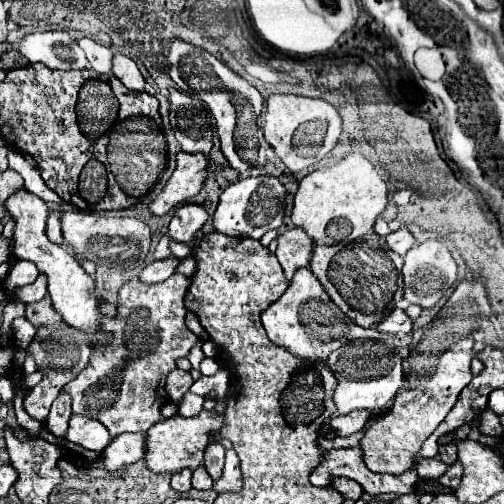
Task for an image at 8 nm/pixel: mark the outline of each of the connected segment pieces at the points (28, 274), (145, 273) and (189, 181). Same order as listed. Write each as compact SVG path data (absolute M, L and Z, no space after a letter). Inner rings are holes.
M16 261L4 279L4 289L12 297L18 287L34 283L36 277L38 277L38 269L32 261Z
M178 259L152 261L150 265L146 265L146 267L140 271L138 279L140 279L142 283L160 283L160 281L166 281L166 279L174 273L176 265L178 265Z
M178 151L178 165L168 179L166 187L160 191L160 195L150 203L150 213L164 215L172 207L182 205L190 201L200 189L208 175L210 163L204 155L190 155L184 151Z

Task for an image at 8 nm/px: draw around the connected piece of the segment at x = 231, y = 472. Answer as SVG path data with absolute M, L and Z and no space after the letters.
M228 449L226 451L226 465L224 465L224 473L222 477L218 479L218 483L214 483L214 489L218 493L222 491L238 491L242 487L242 477L240 477L240 461L238 461L238 455L234 453L234 449Z

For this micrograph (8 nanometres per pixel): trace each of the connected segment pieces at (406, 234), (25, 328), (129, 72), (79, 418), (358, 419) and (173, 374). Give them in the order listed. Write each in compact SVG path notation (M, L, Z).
M404 227L398 229L398 231L394 231L394 233L388 233L384 239L386 239L388 249L394 251L394 253L398 253L400 257L416 243L414 237L412 237L412 233L408 229L404 229Z
M19 317L12 321L12 329L14 329L14 337L16 337L16 345L26 349L28 343L34 339L34 333L36 329L32 327L32 323L28 321L25 317Z
M120 53L114 55L112 73L114 73L114 77L118 77L118 79L120 79L128 89L132 89L132 91L144 91L144 87L146 87L146 81L144 81L140 69L138 69L136 63L134 63L130 57L126 57L126 55L120 55Z
M72 415L66 439L80 445L80 447L84 447L84 449L102 451L110 443L112 437L100 421L88 419L84 415Z
M360 409L360 411L352 411L348 415L338 415L338 417L330 417L330 429L338 435L338 437L350 437L352 433L362 431L362 427L366 425L368 417L372 413L368 409Z
M182 369L170 371L164 389L166 389L166 393L168 393L168 397L170 397L170 401L172 401L174 405L180 405L180 403L182 403L182 397L184 397L184 393L190 389L192 381L194 381L194 379L190 377L190 373L186 373L186 371L182 371Z

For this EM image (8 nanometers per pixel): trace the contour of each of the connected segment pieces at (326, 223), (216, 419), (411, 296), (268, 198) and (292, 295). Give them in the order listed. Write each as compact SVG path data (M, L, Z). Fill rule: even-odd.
M350 153L338 165L316 169L300 181L290 221L306 229L308 237L316 243L336 245L358 241L372 231L376 217L388 203L388 185L383 180L390 180L390 177L384 177L384 171L362 155Z
M202 411L194 417L174 415L164 421L158 421L146 431L146 449L144 449L142 459L144 459L146 467L154 473L162 473L162 471L174 473L184 467L196 469L198 465L204 463L204 449L208 445L210 435L220 431L222 425L224 425L224 419L216 411Z
M430 239L426 243L414 245L404 255L404 299L412 305L420 305L422 309L432 309L448 289L452 289L452 283L456 283L456 261L452 259L448 247L440 239Z
M258 175L258 177L246 177L230 187L220 195L220 203L216 207L216 213L212 217L214 229L218 233L230 235L230 237L250 237L250 239L262 239L262 235L270 229L278 229L284 219L284 197L286 189L276 177Z
M302 267L290 281L286 293L272 303L264 313L262 313L262 325L274 345L284 347L288 353L302 361L326 361L330 353L336 353L340 347L348 345L350 341L356 339L372 339L372 341L384 341L386 339L396 339L398 336L382 333L376 329L364 329L352 323L328 297L320 281L312 275L310 269Z

